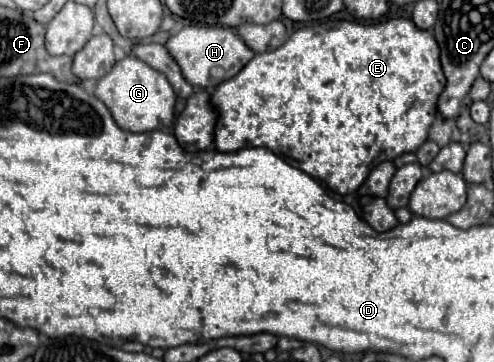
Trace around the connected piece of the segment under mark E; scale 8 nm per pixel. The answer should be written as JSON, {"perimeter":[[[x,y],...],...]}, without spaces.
{"perimeter":[[[395,18],[395,20],[385,20],[377,24],[360,23],[348,20],[330,19],[328,22],[318,22],[293,32],[293,36],[279,48],[263,54],[255,54],[255,58],[231,80],[225,80],[215,88],[211,94],[211,106],[217,112],[217,122],[215,122],[215,148],[219,152],[235,152],[239,148],[247,146],[263,146],[275,152],[281,158],[295,160],[297,166],[307,172],[313,178],[323,180],[333,192],[339,194],[353,194],[359,190],[359,186],[365,182],[369,172],[375,168],[375,162],[387,162],[395,160],[397,156],[405,152],[415,152],[425,140],[427,140],[427,128],[433,124],[437,110],[437,96],[441,94],[445,86],[445,76],[439,64],[439,46],[429,30],[419,30],[411,20]]]}

